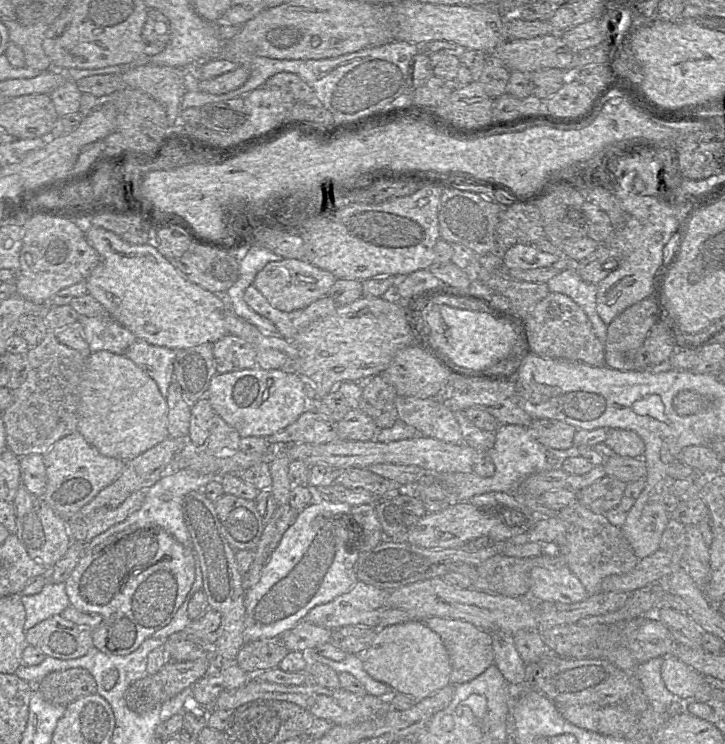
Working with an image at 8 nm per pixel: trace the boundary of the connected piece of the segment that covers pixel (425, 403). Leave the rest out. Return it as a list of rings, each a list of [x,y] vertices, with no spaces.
[[[396,396],[395,407],[398,419],[417,429],[420,435],[451,444],[464,443],[459,424],[454,417],[454,412],[438,399]]]

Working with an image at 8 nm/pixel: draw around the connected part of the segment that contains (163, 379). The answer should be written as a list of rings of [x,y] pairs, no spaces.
[[[137,339],[127,348],[124,356],[143,369],[157,383],[162,396],[166,398],[173,382],[176,351]]]

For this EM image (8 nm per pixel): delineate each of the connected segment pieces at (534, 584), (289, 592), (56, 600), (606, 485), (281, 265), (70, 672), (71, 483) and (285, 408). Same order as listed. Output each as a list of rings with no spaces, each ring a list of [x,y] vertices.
[[[560,566],[533,568],[528,595],[538,601],[571,604],[585,600],[590,594],[567,566]]]
[[[315,497],[299,512],[264,565],[258,582],[246,589],[244,643],[281,637],[312,608],[334,600],[356,584],[355,564],[362,552],[356,549],[359,532],[350,520],[351,508]]]
[[[47,581],[37,594],[21,595],[21,601],[26,613],[25,631],[49,617],[61,615],[70,605],[65,583],[52,583],[50,581]]]
[[[604,476],[577,492],[577,500],[595,513],[605,514],[619,505],[627,483]]]
[[[282,259],[267,263],[253,281],[253,286],[268,303],[282,312],[303,309],[327,295],[336,277],[329,271],[320,269],[305,260]]]
[[[85,668],[52,671],[35,687],[47,702],[65,707],[80,697],[97,692],[97,683]]]
[[[78,431],[57,440],[43,458],[47,485],[42,499],[65,519],[78,512],[103,488],[114,482],[126,466],[123,460],[102,455]]]
[[[259,367],[216,373],[206,398],[215,414],[234,428],[241,438],[268,436],[294,423],[307,409],[306,380],[291,371],[264,370]]]

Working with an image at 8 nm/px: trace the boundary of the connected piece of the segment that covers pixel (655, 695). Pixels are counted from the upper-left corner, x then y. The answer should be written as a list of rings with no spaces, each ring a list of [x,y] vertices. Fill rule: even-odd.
[[[655,657],[636,668],[636,676],[639,679],[642,691],[646,696],[650,708],[657,713],[666,712],[666,708],[676,698],[665,686],[661,678],[661,666],[663,657]]]

